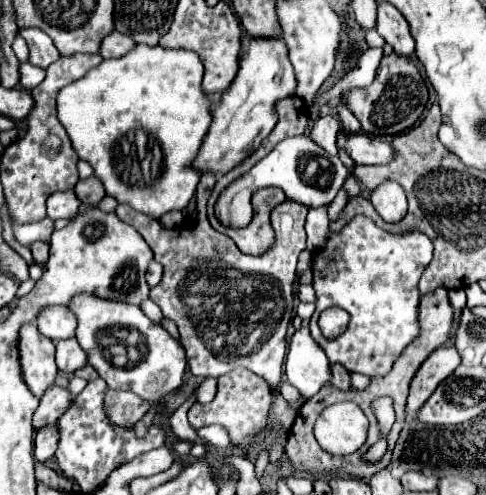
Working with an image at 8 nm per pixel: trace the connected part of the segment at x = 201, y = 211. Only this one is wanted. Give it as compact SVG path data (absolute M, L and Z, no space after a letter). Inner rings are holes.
M205 173L197 185L197 221L193 225L165 229L157 219L151 219L143 213L131 209L129 205L117 205L115 213L119 219L133 225L141 233L141 237L149 243L149 247L155 255L155 261L165 265L161 283L151 289L151 301L155 301L161 307L161 311L167 319L173 319L177 323L183 347L187 351L189 371L193 375L205 379L205 377L221 377L223 373L229 373L235 367L245 367L245 369L253 371L255 375L263 377L267 381L267 385L271 385L271 395L273 395L271 411L275 415L275 421L265 425L265 429L261 429L255 437L247 437L247 441L239 449L239 453L249 455L251 451L255 451L263 445L265 437L269 435L269 431L273 427L289 429L295 419L295 413L289 409L287 401L277 393L277 385L281 381L281 369L283 369L285 353L287 353L285 333L287 333L287 325L291 321L291 311L293 311L295 265L297 265L301 251L305 249L305 239L307 239L305 227L303 227L305 217L307 217L307 207L297 205L295 201L289 201L289 199L283 201L281 205L277 205L271 211L271 223L273 223L273 231L275 231L275 243L271 245L271 249L267 249L267 253L263 253L263 255L243 255L243 253L239 253L239 247L227 235L215 231L207 219L205 207L207 207L207 199L213 191L213 185L215 185L215 175ZM217 247L225 247L227 251L219 253ZM231 279L253 279L255 293L247 295L247 293L231 289Z

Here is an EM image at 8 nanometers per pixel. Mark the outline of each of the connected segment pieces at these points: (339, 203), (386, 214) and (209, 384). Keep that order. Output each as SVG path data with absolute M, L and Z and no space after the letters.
M341 189L341 191L337 193L337 197L327 205L329 221L337 221L337 219L339 219L339 215L341 215L341 211L345 209L345 205L347 205L347 195L345 195L345 191Z
M385 181L379 185L379 189L373 191L371 203L387 223L399 223L407 213L407 197L403 193L403 187L393 181Z
M205 379L197 389L197 401L209 403L215 397L215 391L217 391L217 379Z

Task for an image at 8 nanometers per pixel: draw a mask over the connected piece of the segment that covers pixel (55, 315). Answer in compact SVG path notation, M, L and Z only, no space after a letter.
M47 307L37 317L39 331L53 343L73 339L77 329L77 317L67 307Z

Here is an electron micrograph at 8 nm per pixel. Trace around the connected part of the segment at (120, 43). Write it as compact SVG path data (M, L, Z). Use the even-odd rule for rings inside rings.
M113 31L111 35L107 35L107 37L103 39L99 53L103 55L103 59L115 59L115 57L127 55L135 45L137 45L137 43L135 43L131 37L123 35L123 33L119 33L119 31Z

